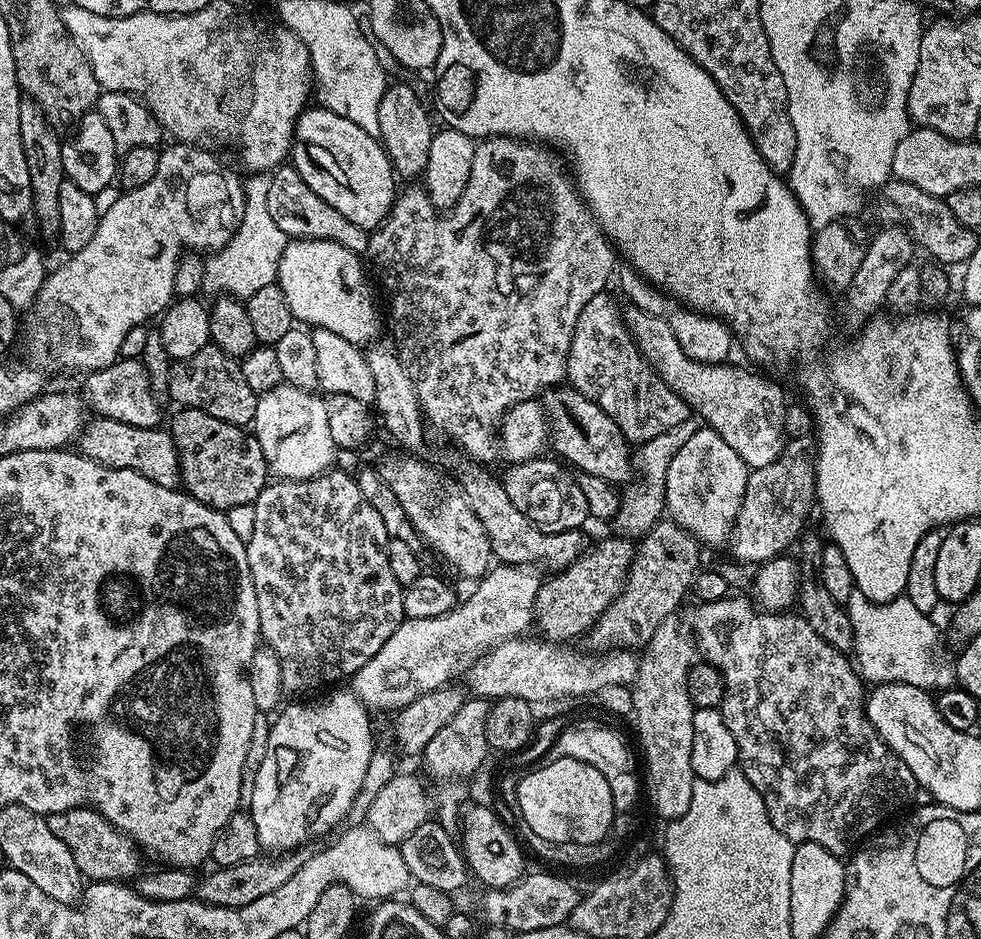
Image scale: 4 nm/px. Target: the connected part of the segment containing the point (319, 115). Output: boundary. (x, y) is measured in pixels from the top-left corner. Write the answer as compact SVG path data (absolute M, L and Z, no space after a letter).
M309 106L300 115L296 123L296 133L292 139L290 164L296 169L302 182L306 182L306 186L310 186L310 190L314 190L318 198L322 198L322 202L334 206L334 210L350 218L354 226L362 226L369 230L379 228L388 216L392 203L396 201L398 195L398 187L396 188L398 177L392 170L392 163L386 154L384 145L377 137L362 130L361 126L356 126L354 122L342 118L340 114L332 113L328 108Z

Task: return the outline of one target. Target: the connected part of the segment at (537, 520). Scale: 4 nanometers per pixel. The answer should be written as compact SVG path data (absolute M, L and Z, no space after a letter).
M544 459L513 463L512 469L502 476L506 494L510 494L510 502L514 502L516 509L544 532L574 532L583 529L583 524L589 522L590 515L588 502L576 485L575 475L555 459Z

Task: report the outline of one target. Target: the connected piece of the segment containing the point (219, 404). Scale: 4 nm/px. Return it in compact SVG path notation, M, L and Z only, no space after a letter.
M215 346L204 347L171 365L168 395L173 401L177 400L177 405L197 408L206 414L214 414L214 418L222 418L222 422L241 426L251 425L258 399L258 393L250 390L246 378L242 378L240 360Z

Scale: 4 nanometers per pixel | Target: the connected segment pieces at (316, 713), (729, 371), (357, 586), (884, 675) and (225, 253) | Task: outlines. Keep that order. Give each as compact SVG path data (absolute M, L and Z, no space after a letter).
M351 690L336 692L329 700L316 700L313 704L286 704L279 709L280 717L271 721L266 754L262 758L262 766L258 766L258 778L254 778L250 805L250 815L258 830L258 842L268 854L299 849L304 846L300 844L307 840L326 835L335 824L343 822L344 816L346 820L358 790L362 790L374 751L372 728L368 725L369 709Z
M631 306L623 309L624 327L627 328L632 341L638 346L640 355L652 365L656 373L688 403L689 409L705 425L713 428L742 458L749 469L767 466L774 463L785 449L784 415L786 399L784 392L776 384L747 372L744 368L735 368L732 362L723 364L699 364L694 362L678 346L674 330L670 330L667 319L655 316L641 308Z
M329 470L322 476L315 476L309 480L281 480L269 482L264 485L262 494L258 494L254 510L254 534L246 541L248 546L248 561L250 562L250 578L254 582L254 594L258 598L258 622L260 623L261 641L274 654L278 654L278 662L282 666L282 686L285 693L308 692L311 688L320 688L323 684L332 684L335 680L347 681L382 646L386 646L386 638L398 630L398 626L405 620L403 610L403 596L405 589L394 578L390 570L390 558L388 557L388 541L390 539L386 526L382 526L382 518L366 502L362 490L358 490L355 475L348 475L337 470Z
M853 591L846 611L852 627L854 664L869 685L909 684L929 690L953 687L953 665L936 656L940 636L932 625L933 617L915 608L908 596L895 596L893 600L880 603Z
M253 173L245 179L244 208L240 227L227 246L217 249L205 259L203 291L210 293L210 296L233 295L237 299L247 300L258 290L262 290L263 286L275 283L278 262L281 260L288 237L275 225L274 218L267 209L269 190L269 173Z

